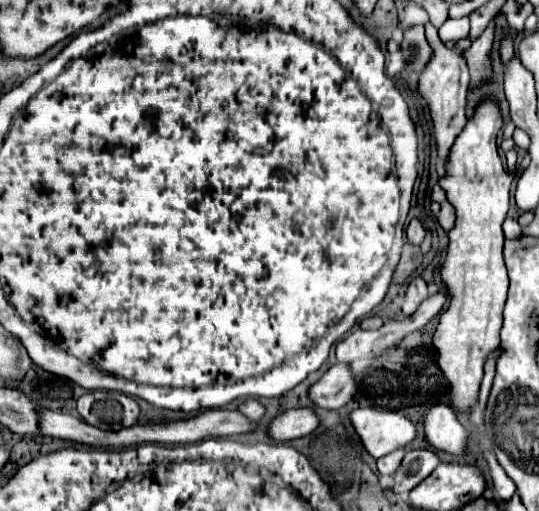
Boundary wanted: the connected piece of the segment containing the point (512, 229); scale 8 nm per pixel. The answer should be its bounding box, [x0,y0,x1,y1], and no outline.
[502,217,522,239]

